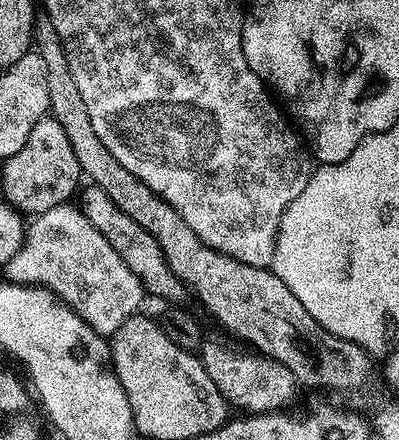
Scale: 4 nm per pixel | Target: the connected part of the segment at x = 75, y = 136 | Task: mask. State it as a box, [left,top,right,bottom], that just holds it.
[35,20,374,394]

